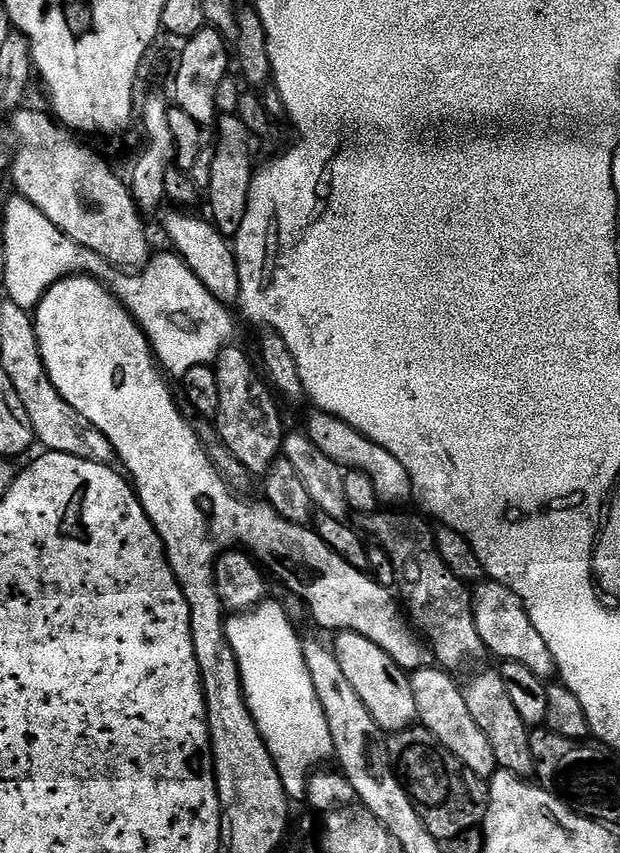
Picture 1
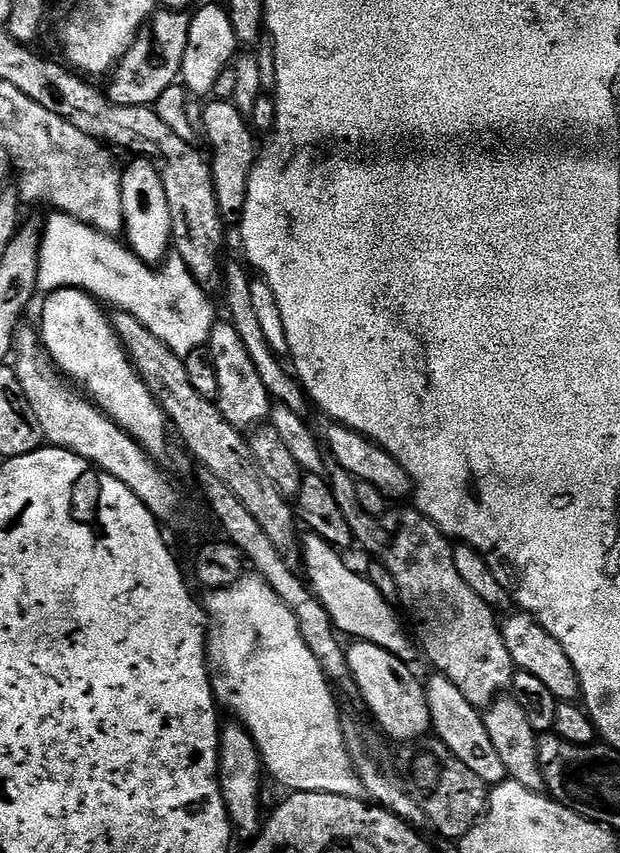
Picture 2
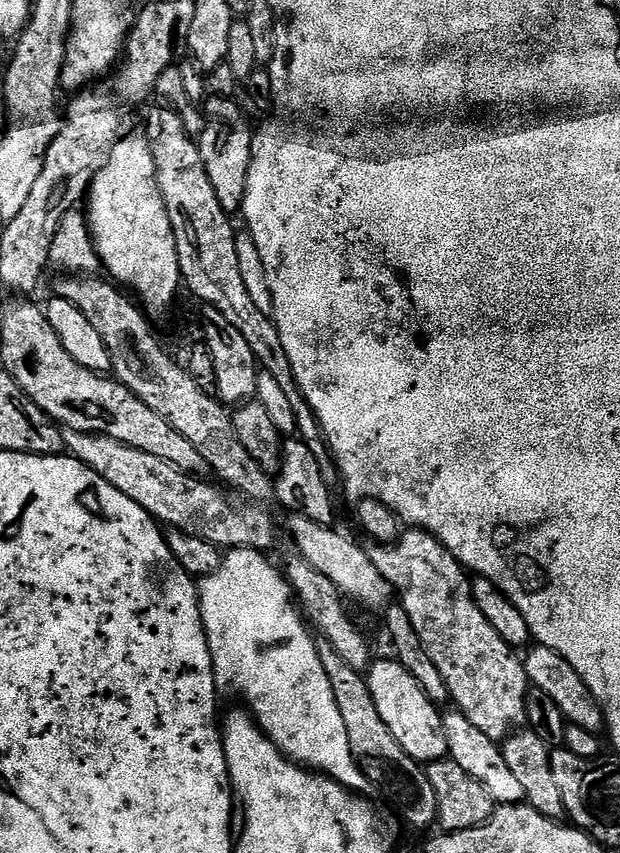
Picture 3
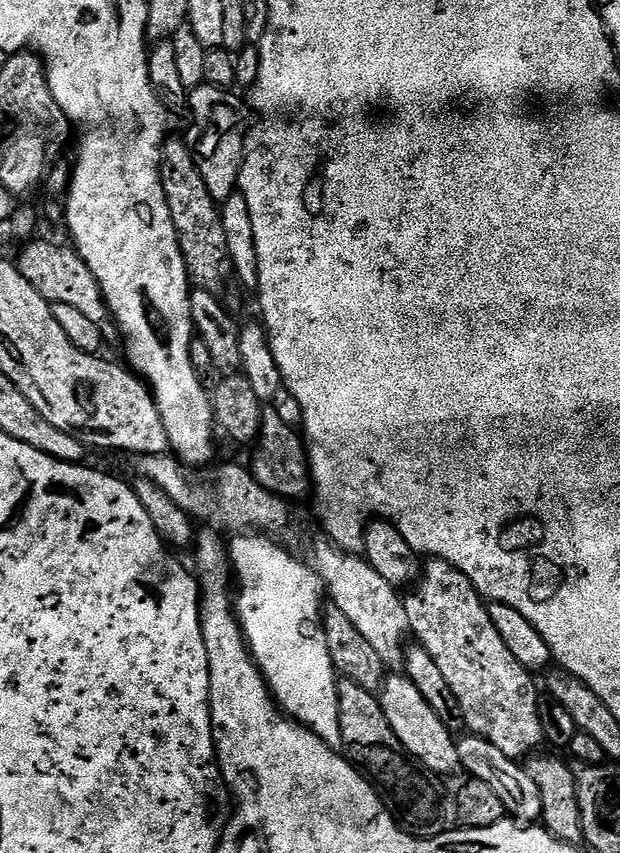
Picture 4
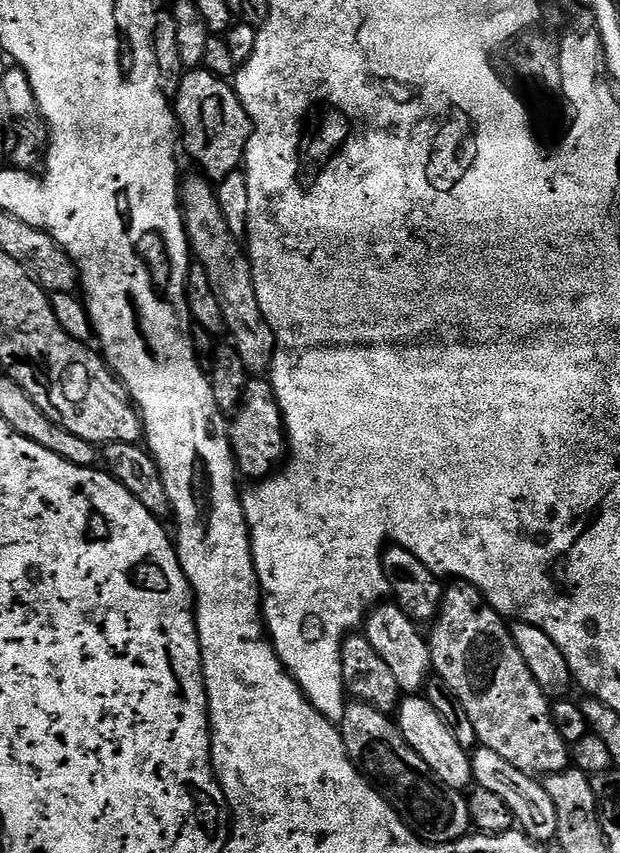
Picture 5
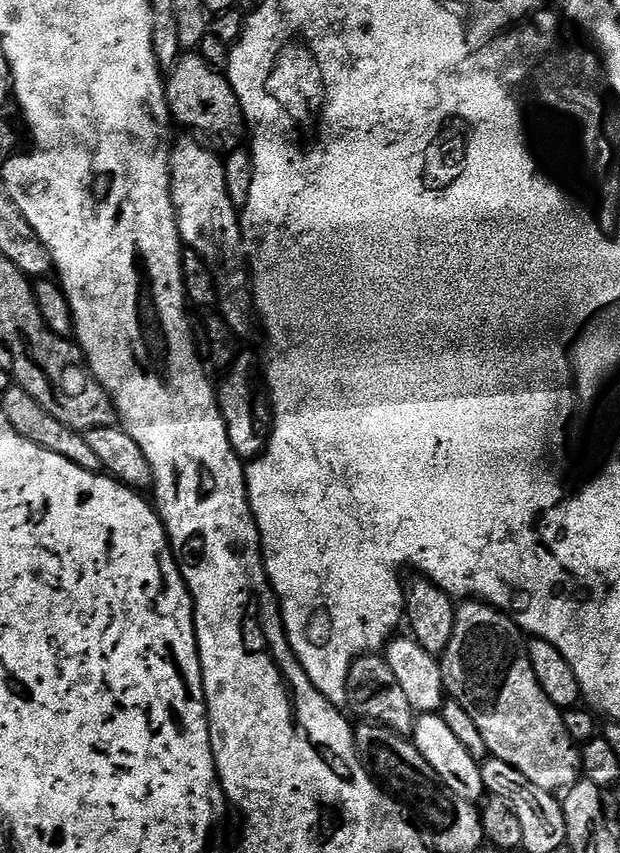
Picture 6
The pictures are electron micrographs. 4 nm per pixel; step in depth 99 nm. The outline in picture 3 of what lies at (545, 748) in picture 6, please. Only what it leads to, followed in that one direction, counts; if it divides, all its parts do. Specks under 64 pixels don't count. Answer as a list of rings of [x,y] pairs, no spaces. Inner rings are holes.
[[[414,527],[401,531],[400,539],[395,542],[369,543],[367,550],[370,562],[378,566],[378,574],[382,574],[382,578],[392,584],[398,602],[406,610],[406,614],[410,614],[410,622],[414,622],[414,630],[426,654],[430,654],[434,666],[438,666],[438,674],[446,678],[451,703],[491,740],[503,742],[513,732],[523,729],[528,718],[528,675],[521,657],[510,645],[502,642],[498,630],[494,630],[494,626],[486,622],[482,610],[478,610],[478,602],[474,602],[472,593],[472,580],[458,558],[454,558],[454,554],[450,554],[450,550],[446,550],[446,546],[438,542],[438,538]]]

